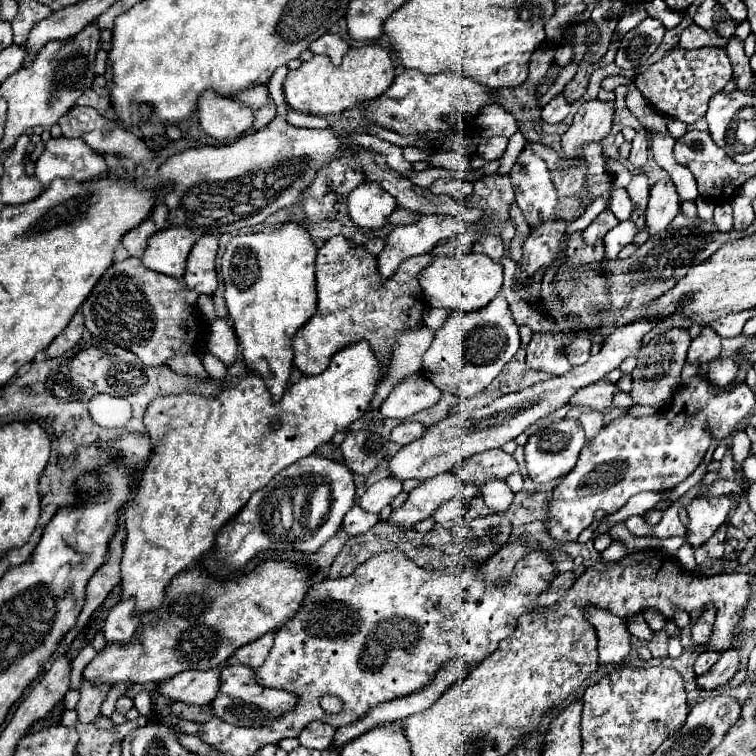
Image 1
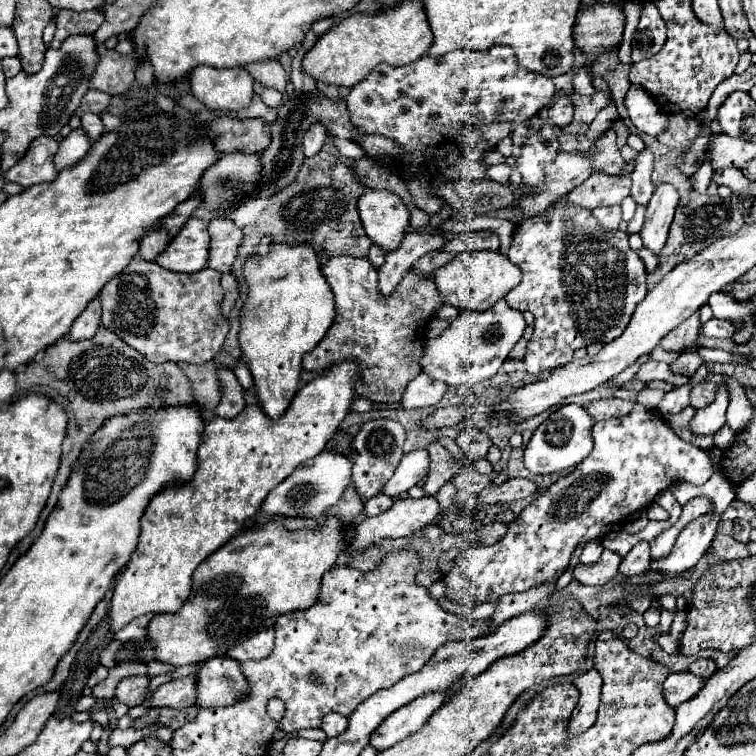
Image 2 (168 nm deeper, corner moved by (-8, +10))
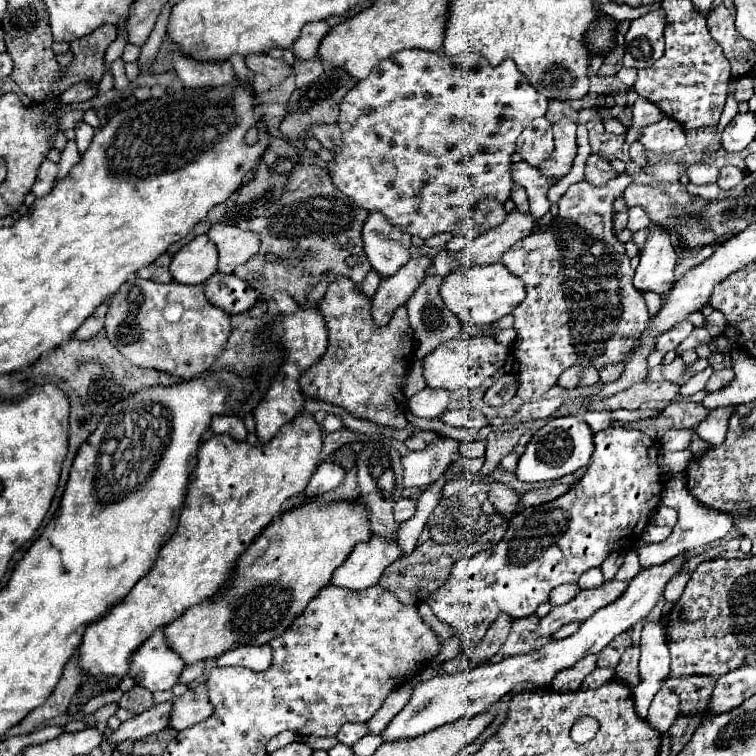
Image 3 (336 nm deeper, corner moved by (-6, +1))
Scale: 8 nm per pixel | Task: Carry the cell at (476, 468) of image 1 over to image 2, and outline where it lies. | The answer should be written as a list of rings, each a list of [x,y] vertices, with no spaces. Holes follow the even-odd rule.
[[[470,427],[470,429],[462,429],[456,437],[456,443],[462,447],[462,451],[468,455],[468,459],[476,461],[480,457],[486,457],[488,449],[492,447],[490,437],[478,429],[478,427]]]

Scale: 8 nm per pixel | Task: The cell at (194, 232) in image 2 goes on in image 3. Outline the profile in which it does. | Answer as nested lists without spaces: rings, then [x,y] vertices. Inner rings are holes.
[[[202,234],[174,254],[170,274],[174,282],[180,284],[204,284],[216,272],[216,264],[216,246],[210,242],[210,238],[206,238],[206,234]]]

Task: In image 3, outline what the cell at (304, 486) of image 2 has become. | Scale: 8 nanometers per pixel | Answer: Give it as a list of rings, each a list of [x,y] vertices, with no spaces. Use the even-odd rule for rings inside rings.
[[[322,462],[316,472],[310,476],[306,488],[304,488],[304,496],[306,498],[318,498],[330,490],[336,490],[342,482],[344,482],[344,468],[334,464],[334,462]]]

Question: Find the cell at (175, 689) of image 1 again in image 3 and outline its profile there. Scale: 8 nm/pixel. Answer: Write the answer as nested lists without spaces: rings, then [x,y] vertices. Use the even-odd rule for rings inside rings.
[[[172,702],[154,704],[150,710],[136,714],[134,718],[122,722],[120,728],[110,734],[108,740],[110,740],[110,744],[118,744],[124,740],[140,740],[148,734],[168,728],[170,716],[172,716]]]

